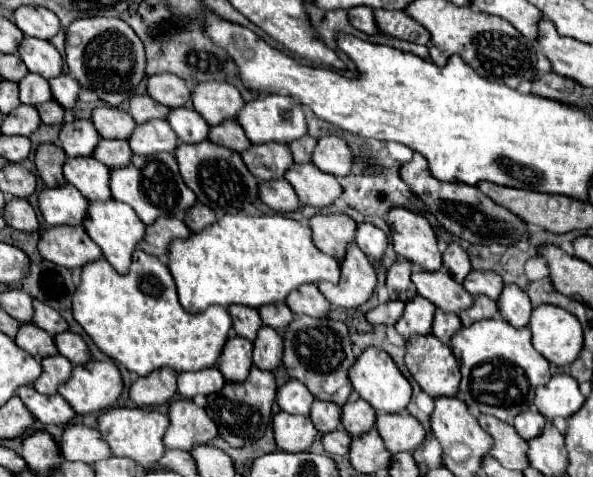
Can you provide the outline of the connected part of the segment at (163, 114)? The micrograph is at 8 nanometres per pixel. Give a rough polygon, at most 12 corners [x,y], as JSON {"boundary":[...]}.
{"boundary":[[131,96],[129,112],[137,124],[167,120],[171,108],[151,96]]}

